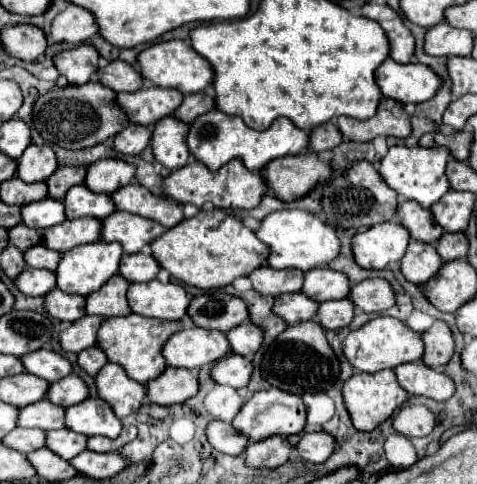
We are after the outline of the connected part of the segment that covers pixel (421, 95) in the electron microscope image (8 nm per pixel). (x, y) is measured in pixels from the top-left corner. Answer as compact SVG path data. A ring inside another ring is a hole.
M386 59L376 69L374 79L384 97L394 99L402 105L428 101L442 85L442 79L434 71L430 71L430 67L420 63L400 65L392 59Z

